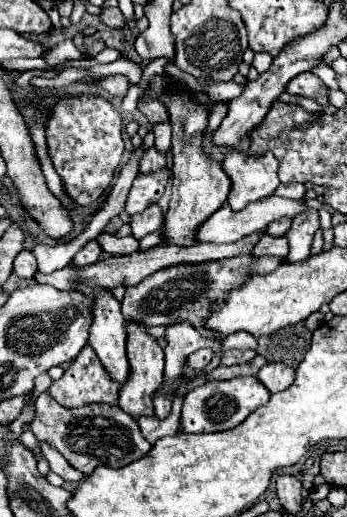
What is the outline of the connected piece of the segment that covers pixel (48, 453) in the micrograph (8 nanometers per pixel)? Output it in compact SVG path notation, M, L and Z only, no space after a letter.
M40 443L40 451L42 451L44 459L50 463L50 471L54 471L56 475L60 475L64 481L80 481L84 477L50 443Z

